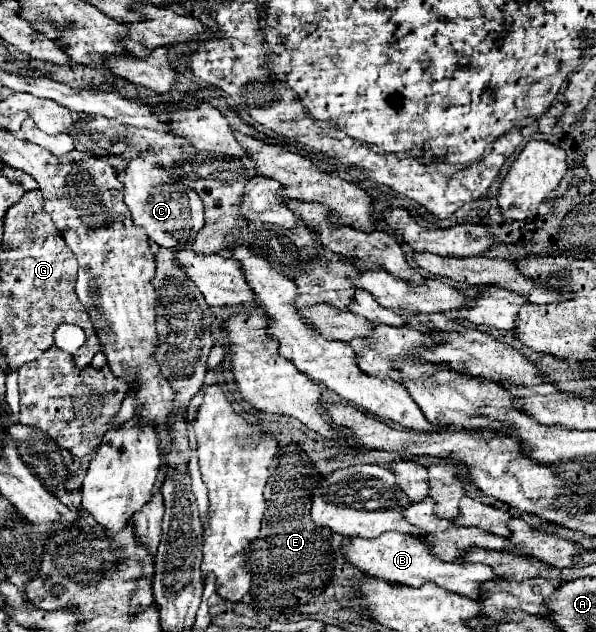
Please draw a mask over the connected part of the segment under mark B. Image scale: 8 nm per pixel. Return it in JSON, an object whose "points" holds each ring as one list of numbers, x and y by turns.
{"points":[[384,533,376,539,346,539,342,545,342,553,344,553,344,559,350,565,354,565,358,571,362,571,364,575,372,575,372,577,392,581,392,583,404,583,410,587,420,587,432,581,450,593,464,595,470,599,480,597,480,585,484,581,498,579,492,567,484,563,472,563,472,565,470,563,466,565,444,563,428,551,426,543,420,543,420,539,412,535,404,535,404,533]]}

